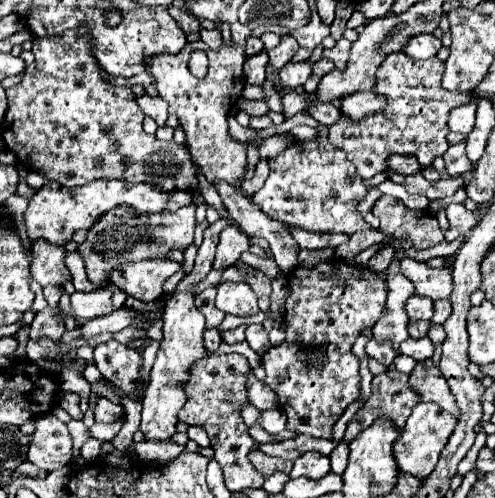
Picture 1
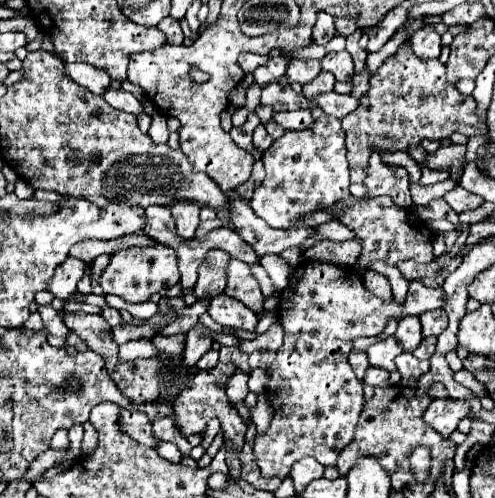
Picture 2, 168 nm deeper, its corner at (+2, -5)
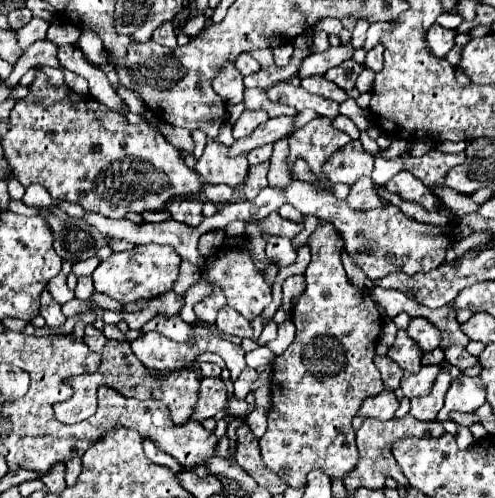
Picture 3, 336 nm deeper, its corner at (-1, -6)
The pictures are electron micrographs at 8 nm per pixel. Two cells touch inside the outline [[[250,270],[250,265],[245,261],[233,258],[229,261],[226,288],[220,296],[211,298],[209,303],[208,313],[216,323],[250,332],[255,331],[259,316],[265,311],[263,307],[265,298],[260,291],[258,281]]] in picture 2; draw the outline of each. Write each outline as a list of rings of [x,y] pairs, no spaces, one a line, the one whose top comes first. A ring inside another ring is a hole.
[[[231,258],[228,264],[226,288],[223,293],[235,297],[260,316],[265,311],[263,307],[265,298],[260,291],[258,281],[250,270],[250,265],[245,261]]]
[[[220,293],[220,296],[211,298],[208,313],[210,317],[222,326],[235,327],[254,332],[258,325],[259,316],[252,309],[235,297]]]

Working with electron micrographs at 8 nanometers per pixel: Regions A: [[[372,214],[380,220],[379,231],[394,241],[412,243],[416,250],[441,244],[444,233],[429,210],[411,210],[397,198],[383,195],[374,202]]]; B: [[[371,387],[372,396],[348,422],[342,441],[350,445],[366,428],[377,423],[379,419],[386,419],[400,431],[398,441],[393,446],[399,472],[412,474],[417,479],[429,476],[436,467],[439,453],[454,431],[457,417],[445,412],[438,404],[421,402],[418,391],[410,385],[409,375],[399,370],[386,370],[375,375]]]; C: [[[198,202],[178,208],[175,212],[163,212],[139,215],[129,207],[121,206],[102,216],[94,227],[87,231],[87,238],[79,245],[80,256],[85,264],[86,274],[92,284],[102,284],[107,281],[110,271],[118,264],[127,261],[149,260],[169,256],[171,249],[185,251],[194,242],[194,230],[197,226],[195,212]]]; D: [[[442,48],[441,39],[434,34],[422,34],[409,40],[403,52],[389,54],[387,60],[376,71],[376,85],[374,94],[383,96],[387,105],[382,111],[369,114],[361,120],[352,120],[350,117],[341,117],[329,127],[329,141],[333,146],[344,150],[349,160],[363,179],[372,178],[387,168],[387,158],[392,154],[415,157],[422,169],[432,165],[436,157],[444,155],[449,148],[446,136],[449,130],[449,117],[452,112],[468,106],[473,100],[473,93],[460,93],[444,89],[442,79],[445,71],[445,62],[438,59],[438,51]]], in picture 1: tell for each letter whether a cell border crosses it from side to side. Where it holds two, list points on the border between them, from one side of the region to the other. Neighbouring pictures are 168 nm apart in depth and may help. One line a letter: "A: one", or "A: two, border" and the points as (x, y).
A: one
B: two, border (421, 402), (411, 410), (400, 432)
C: one
D: two, border (403, 52), (415, 59), (436, 56)

